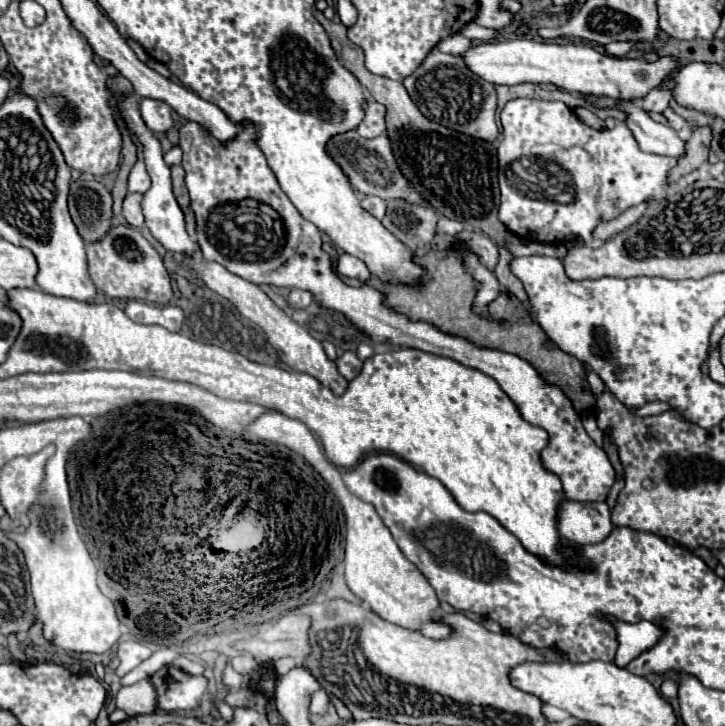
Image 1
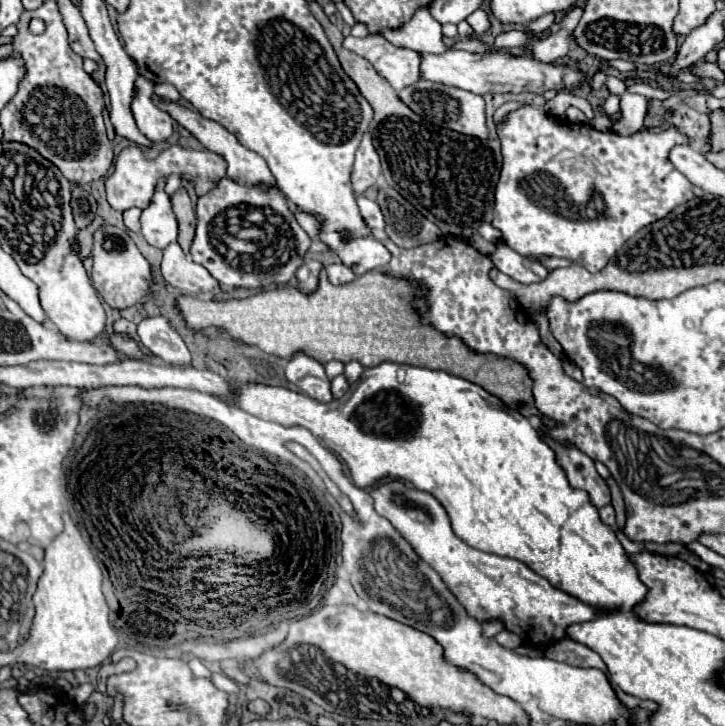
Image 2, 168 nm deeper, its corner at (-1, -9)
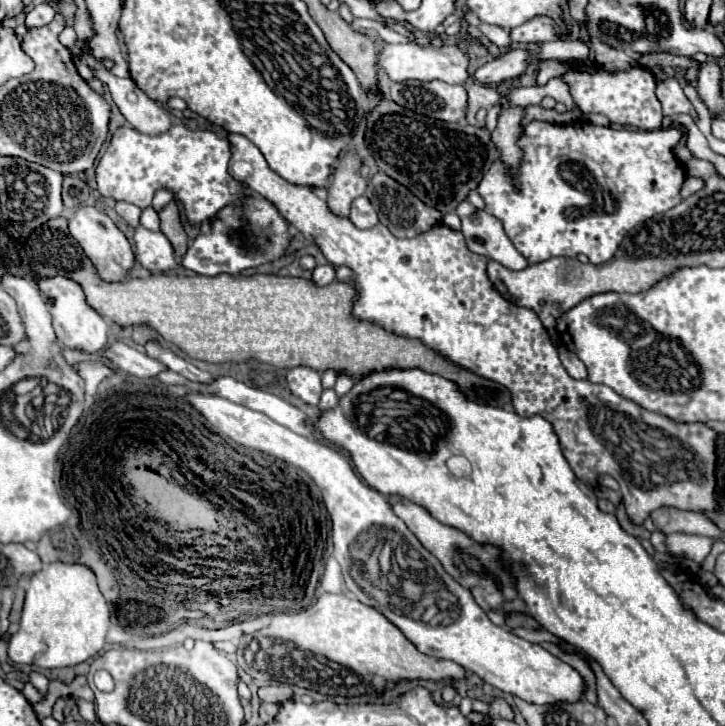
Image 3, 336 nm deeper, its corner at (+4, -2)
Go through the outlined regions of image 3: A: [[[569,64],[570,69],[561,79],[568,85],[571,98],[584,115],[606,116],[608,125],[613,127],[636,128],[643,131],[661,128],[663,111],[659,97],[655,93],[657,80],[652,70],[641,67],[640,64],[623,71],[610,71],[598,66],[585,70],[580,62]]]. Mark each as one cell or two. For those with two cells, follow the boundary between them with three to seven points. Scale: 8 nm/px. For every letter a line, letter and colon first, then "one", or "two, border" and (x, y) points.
A: one

